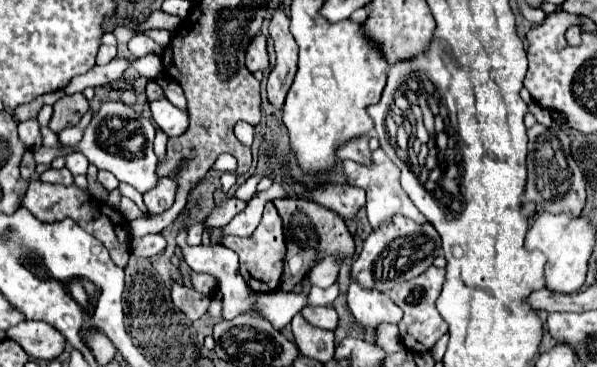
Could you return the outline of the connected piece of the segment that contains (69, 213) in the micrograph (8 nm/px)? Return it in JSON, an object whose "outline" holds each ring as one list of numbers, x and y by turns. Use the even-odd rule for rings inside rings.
{"outline":[[39,179,29,181,29,189,25,193,23,199,23,207,27,207,35,217,39,217,39,221,63,221,65,217,71,217,75,223,79,223,81,227,85,227,87,233,95,235,111,253,111,259,117,267,125,269,127,261,129,261,129,253,131,253,131,231,129,231,129,223,123,217,123,213,111,209,107,203,99,203,93,197,89,197,89,193,85,189,79,189,77,185,51,185,51,183,43,183]]}

